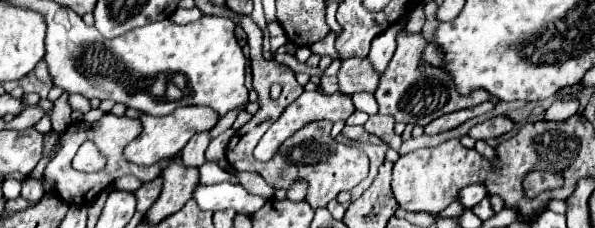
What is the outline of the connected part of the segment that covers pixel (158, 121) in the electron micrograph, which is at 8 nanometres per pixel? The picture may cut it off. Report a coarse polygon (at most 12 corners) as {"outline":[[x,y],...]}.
{"outline":[[206,105],[166,117],[142,115],[142,135],[124,157],[154,165],[178,155],[192,135],[212,129]]}

